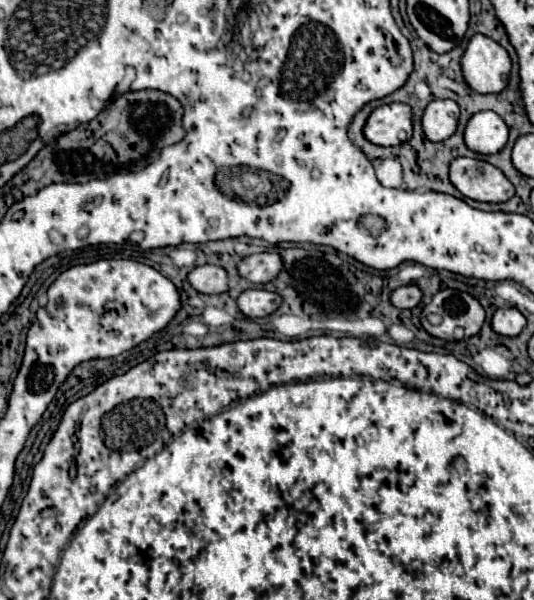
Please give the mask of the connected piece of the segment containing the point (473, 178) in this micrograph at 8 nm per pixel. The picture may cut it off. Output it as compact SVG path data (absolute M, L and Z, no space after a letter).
M458 157L450 165L450 181L464 195L474 201L502 203L514 197L514 185L494 165L482 159Z

